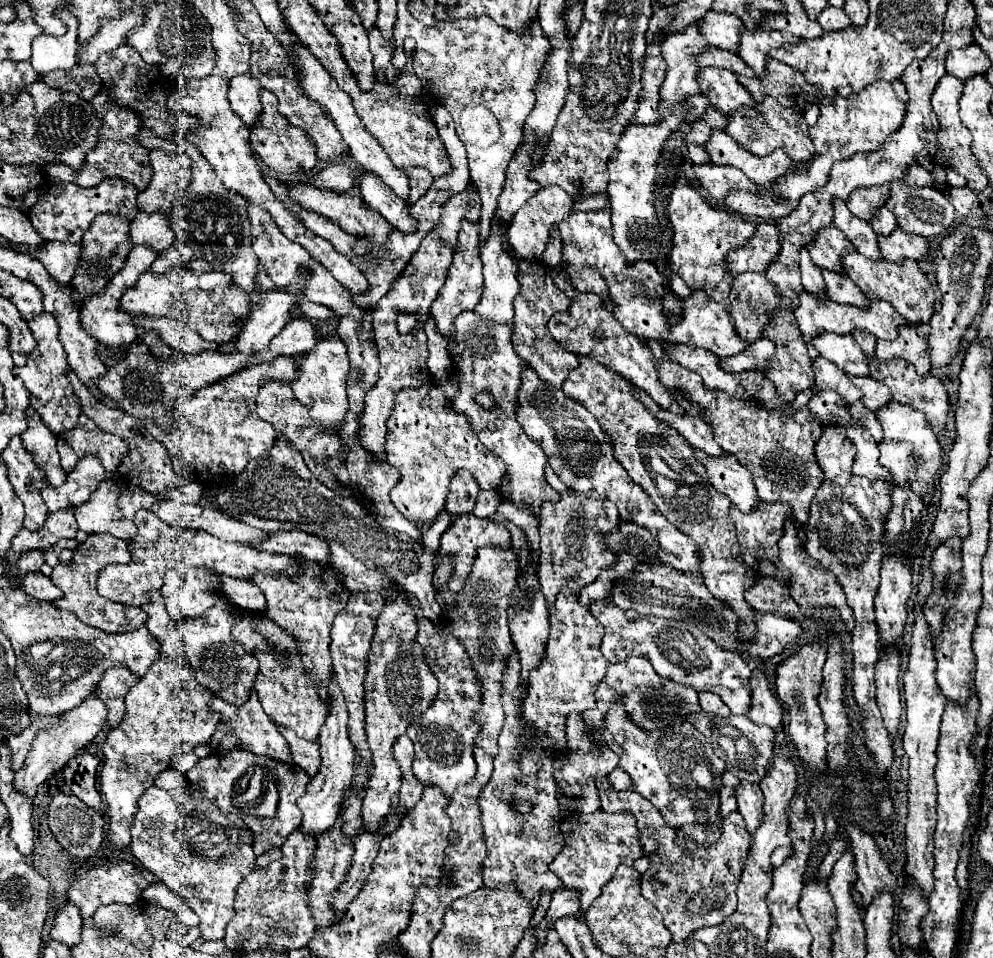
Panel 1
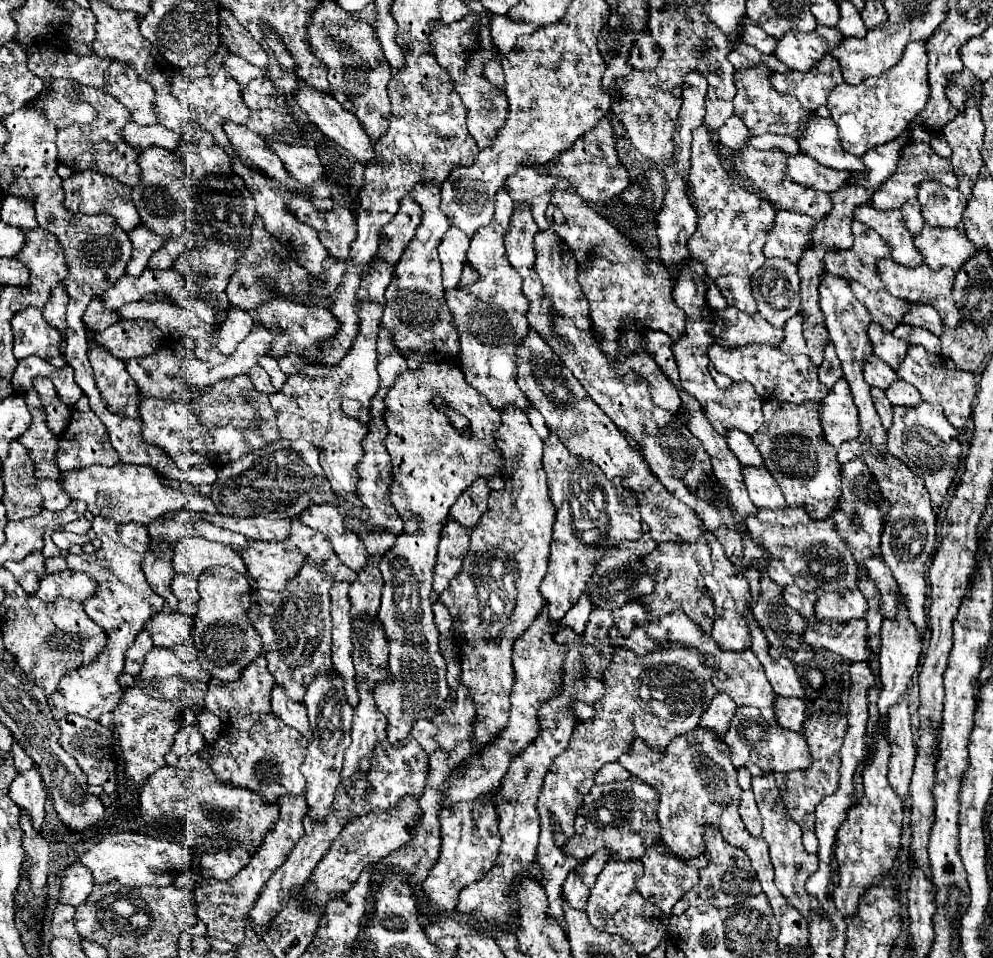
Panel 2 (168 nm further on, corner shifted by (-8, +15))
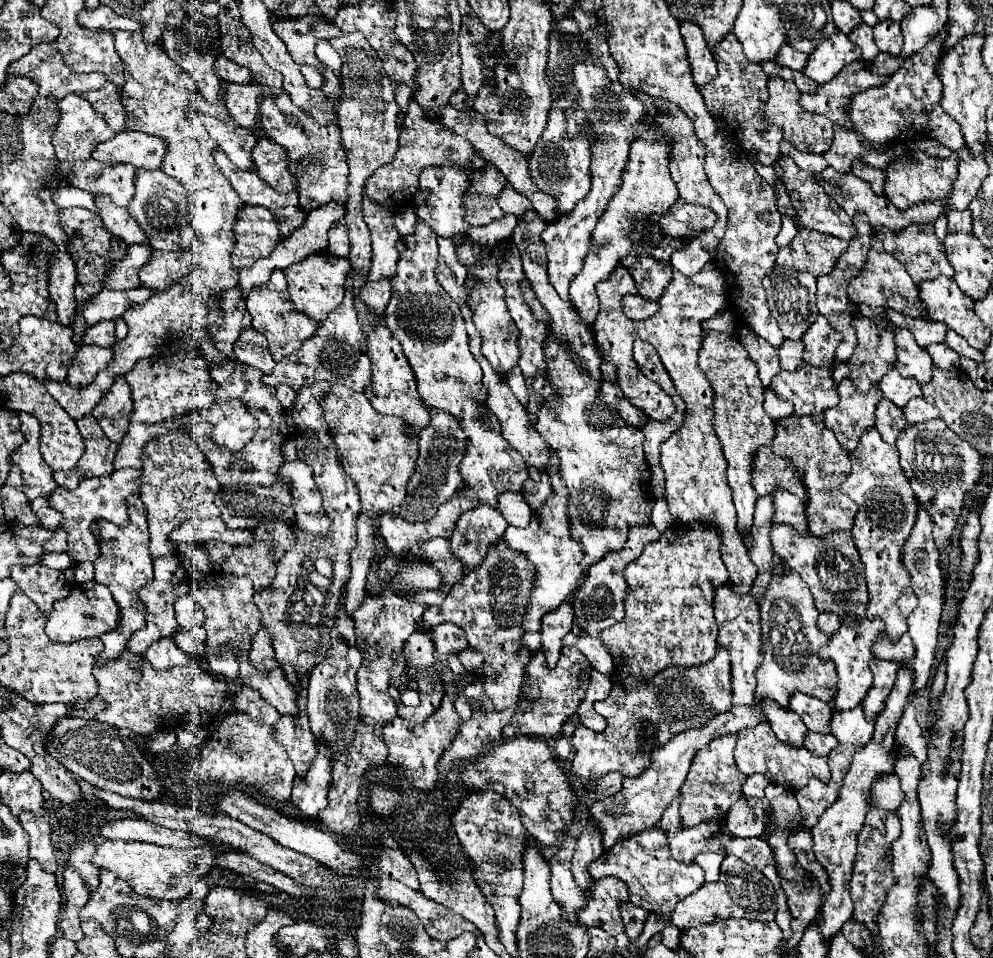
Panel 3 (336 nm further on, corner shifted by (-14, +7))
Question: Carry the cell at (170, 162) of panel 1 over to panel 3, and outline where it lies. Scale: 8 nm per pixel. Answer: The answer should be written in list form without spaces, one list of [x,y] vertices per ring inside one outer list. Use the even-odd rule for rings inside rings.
[[[137,169],[135,175],[135,197],[131,205],[127,207],[131,217],[139,223],[139,227],[149,237],[149,245],[153,249],[169,249],[169,251],[181,251],[191,245],[191,239],[195,237],[195,231],[191,229],[191,223],[187,219],[189,215],[189,201],[185,193],[185,185],[161,169]]]

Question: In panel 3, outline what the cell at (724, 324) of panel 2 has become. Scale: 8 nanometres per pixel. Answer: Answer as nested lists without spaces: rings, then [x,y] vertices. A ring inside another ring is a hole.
[[[783,341],[783,345],[777,349],[779,363],[785,371],[795,371],[803,363],[803,341]]]

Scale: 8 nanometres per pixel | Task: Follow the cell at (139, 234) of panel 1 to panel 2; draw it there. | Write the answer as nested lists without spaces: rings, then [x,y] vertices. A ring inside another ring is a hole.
[[[141,227],[129,231],[129,239],[131,239],[131,243],[133,243],[133,253],[131,253],[131,261],[129,261],[125,273],[137,277],[137,275],[141,275],[143,269],[147,267],[149,257],[151,257],[165,241],[161,241],[159,237],[153,237],[147,229],[141,229]]]

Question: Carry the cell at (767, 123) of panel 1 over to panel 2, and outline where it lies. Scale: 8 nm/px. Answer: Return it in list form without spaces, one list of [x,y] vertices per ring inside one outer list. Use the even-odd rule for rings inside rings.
[[[813,113],[813,121],[809,121],[809,133],[805,133],[805,137],[799,137],[797,141],[803,153],[815,157],[825,167],[861,173],[867,171],[857,155],[851,155],[841,147],[841,141],[837,137],[837,125],[831,119],[823,119]]]

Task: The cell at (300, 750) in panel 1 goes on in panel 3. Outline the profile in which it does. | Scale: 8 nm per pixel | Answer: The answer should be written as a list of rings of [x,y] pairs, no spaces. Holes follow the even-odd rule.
[[[247,653],[239,655],[239,673],[245,685],[257,689],[261,697],[271,703],[281,715],[297,717],[299,713],[299,703],[297,703],[297,693],[293,685],[287,681],[283,671],[277,667],[273,671],[257,671],[251,667]]]

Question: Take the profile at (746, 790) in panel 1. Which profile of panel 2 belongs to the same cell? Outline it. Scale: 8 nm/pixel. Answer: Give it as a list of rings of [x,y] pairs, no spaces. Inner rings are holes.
[[[765,773],[763,777],[753,777],[751,783],[753,783],[751,791],[755,793],[755,801],[757,801],[761,817],[763,817],[763,835],[761,837],[769,843],[769,855],[771,855],[771,863],[775,867],[775,885],[777,885],[777,889],[787,897],[787,901],[795,909],[799,909],[799,913],[805,919],[811,919],[813,915],[825,917],[825,911],[821,909],[815,895],[809,895],[809,891],[805,889],[807,879],[817,871],[819,859],[805,851],[805,847],[801,843],[801,827],[785,811],[779,789],[775,785],[775,777]]]

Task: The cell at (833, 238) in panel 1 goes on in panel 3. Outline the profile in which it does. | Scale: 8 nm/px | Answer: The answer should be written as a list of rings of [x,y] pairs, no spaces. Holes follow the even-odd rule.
[[[873,235],[875,241],[871,241],[871,249],[867,253],[867,263],[865,267],[855,275],[855,279],[851,279],[851,285],[847,287],[847,293],[851,297],[853,303],[857,303],[861,307],[863,313],[867,313],[869,317],[883,317],[883,309],[895,309],[903,315],[911,315],[911,317],[925,317],[925,309],[923,303],[919,301],[917,293],[917,285],[911,281],[911,277],[907,275],[907,271],[903,269],[903,263],[895,261],[895,257],[887,255],[887,251],[883,249],[883,243],[877,235]]]

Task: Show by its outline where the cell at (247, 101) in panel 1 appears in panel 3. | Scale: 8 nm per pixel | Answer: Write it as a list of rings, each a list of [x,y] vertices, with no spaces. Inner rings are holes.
[[[219,55],[217,57],[217,63],[215,63],[215,69],[217,69],[217,75],[229,83],[253,83],[251,81],[251,71],[249,69],[243,69],[241,65],[233,63],[231,59]]]

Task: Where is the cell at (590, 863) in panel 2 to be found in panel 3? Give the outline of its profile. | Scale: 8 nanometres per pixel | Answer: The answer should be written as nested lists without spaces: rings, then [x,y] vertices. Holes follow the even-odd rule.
[[[659,829],[635,833],[623,841],[617,841],[609,853],[589,865],[589,873],[593,881],[609,875],[623,879],[631,889],[631,899],[635,905],[661,917],[671,917],[675,905],[705,883],[705,875],[699,865],[683,865],[671,857],[671,851],[667,849],[667,837]]]

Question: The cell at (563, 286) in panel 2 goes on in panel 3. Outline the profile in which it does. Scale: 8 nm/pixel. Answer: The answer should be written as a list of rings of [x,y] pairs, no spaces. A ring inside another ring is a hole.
[[[583,61],[573,67],[575,75],[575,87],[579,89],[579,105],[587,111],[587,119],[593,123],[593,137],[595,143],[591,147],[593,157],[591,157],[591,191],[589,195],[575,205],[575,209],[563,217],[557,223],[551,223],[543,233],[541,239],[547,249],[547,267],[549,267],[549,281],[553,289],[559,293],[562,300],[571,303],[569,299],[569,287],[571,279],[583,269],[583,261],[589,251],[589,241],[591,241],[591,231],[595,223],[599,221],[601,213],[605,211],[605,205],[617,191],[617,185],[621,183],[621,171],[623,165],[627,163],[629,155],[629,145],[635,139],[635,129],[639,127],[641,117],[645,115],[645,107],[641,101],[635,99],[631,89],[625,89],[619,81],[611,81],[603,69],[601,63],[597,61]]]

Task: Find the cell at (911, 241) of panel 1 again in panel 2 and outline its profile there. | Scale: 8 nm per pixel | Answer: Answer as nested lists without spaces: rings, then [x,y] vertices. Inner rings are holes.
[[[925,225],[919,235],[915,235],[917,249],[925,257],[925,265],[933,271],[941,267],[951,267],[953,271],[961,269],[973,255],[973,243],[965,237],[961,229],[937,229]]]

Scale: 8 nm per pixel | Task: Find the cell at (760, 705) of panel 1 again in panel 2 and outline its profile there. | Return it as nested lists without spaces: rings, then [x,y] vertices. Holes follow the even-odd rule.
[[[777,697],[775,713],[777,713],[777,721],[783,729],[803,733],[803,723],[807,717],[805,717],[805,703],[801,699]]]

